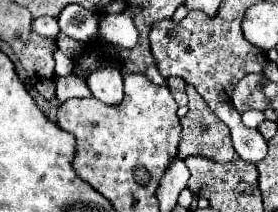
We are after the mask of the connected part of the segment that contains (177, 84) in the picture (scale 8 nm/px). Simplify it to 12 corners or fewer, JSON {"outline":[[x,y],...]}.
{"outline":[[169,77],[167,87],[179,107],[187,105],[185,83]]}

